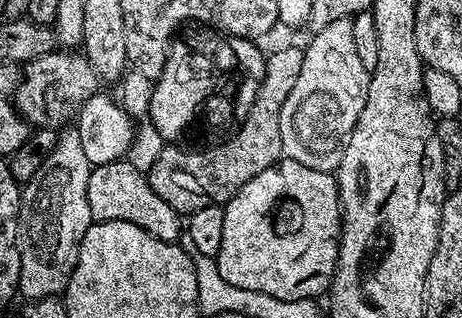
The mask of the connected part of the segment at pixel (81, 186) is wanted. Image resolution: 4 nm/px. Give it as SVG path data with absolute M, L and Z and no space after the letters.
M69 126L58 135L55 150L47 154L43 166L39 166L39 170L35 170L33 177L21 188L17 215L17 245L21 251L19 292L25 295L26 301L60 297L69 285L83 234L87 234L95 222L91 205L87 202L90 167L76 127Z

